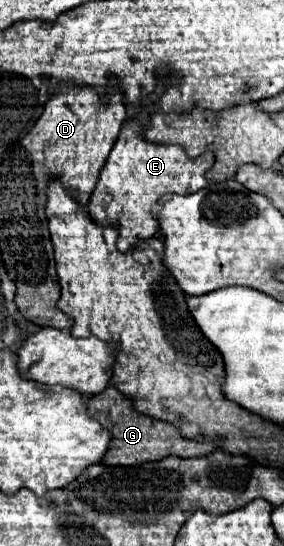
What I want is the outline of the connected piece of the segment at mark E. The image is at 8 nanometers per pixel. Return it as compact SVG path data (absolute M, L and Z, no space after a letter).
M147 114L137 116L133 122L125 122L103 170L97 180L97 186L91 194L87 212L99 226L115 226L119 228L117 248L121 252L129 250L139 240L151 238L159 224L151 216L151 208L159 196L167 192L175 194L193 194L207 186L205 172L213 166L215 156L205 152L197 160L189 160L189 156L179 146L163 146L147 142L141 132L143 126L149 122Z

